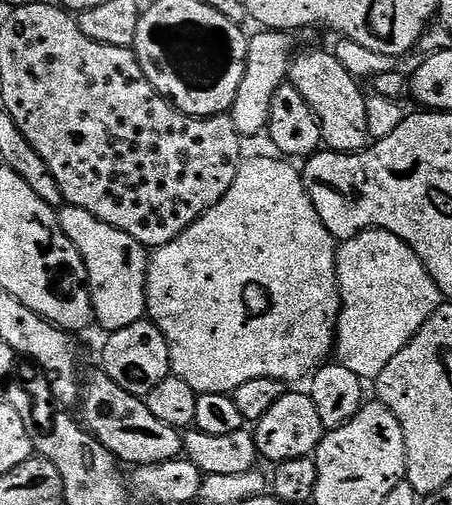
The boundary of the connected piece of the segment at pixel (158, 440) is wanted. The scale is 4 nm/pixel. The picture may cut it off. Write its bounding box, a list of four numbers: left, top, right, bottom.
[82,371,184,467]

